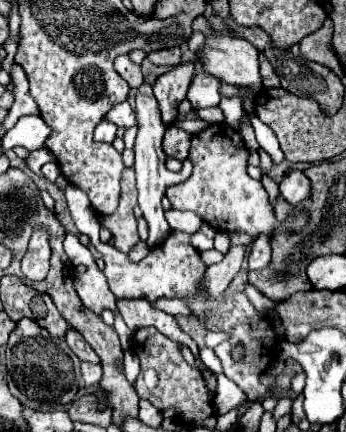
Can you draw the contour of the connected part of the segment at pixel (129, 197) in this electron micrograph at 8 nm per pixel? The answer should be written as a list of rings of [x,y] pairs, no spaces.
[[[125,168],[123,178],[121,178],[121,198],[119,198],[117,210],[103,218],[97,216],[99,224],[113,234],[113,244],[121,252],[129,252],[139,242],[137,220],[133,216],[135,206],[137,206],[135,172],[133,172],[133,168]]]

